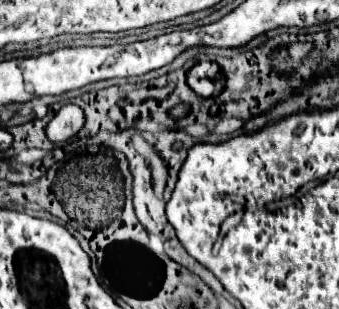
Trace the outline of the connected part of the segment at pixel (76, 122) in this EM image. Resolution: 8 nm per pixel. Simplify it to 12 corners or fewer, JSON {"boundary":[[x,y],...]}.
{"boundary":[[65,104],[47,124],[53,144],[67,142],[85,126],[85,112]]}

